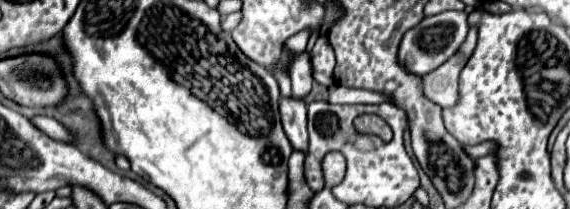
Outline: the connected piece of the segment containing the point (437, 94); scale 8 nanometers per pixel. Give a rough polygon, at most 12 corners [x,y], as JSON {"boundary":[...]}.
{"boundary":[[475,28],[457,54],[421,76],[423,94],[441,108],[457,102],[459,72],[473,54]]}

